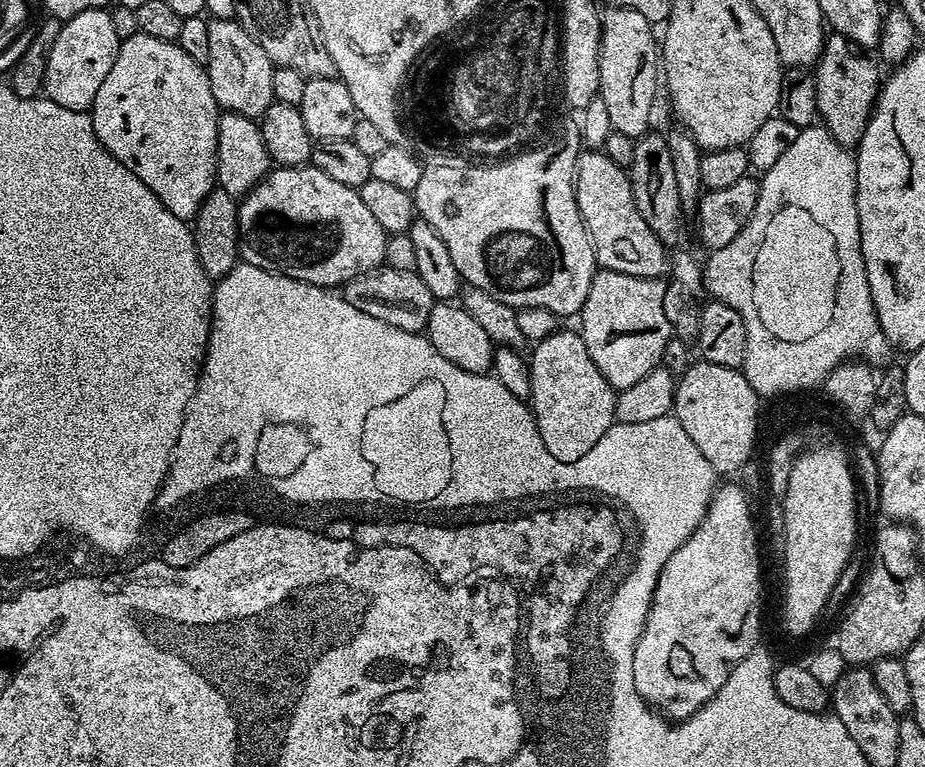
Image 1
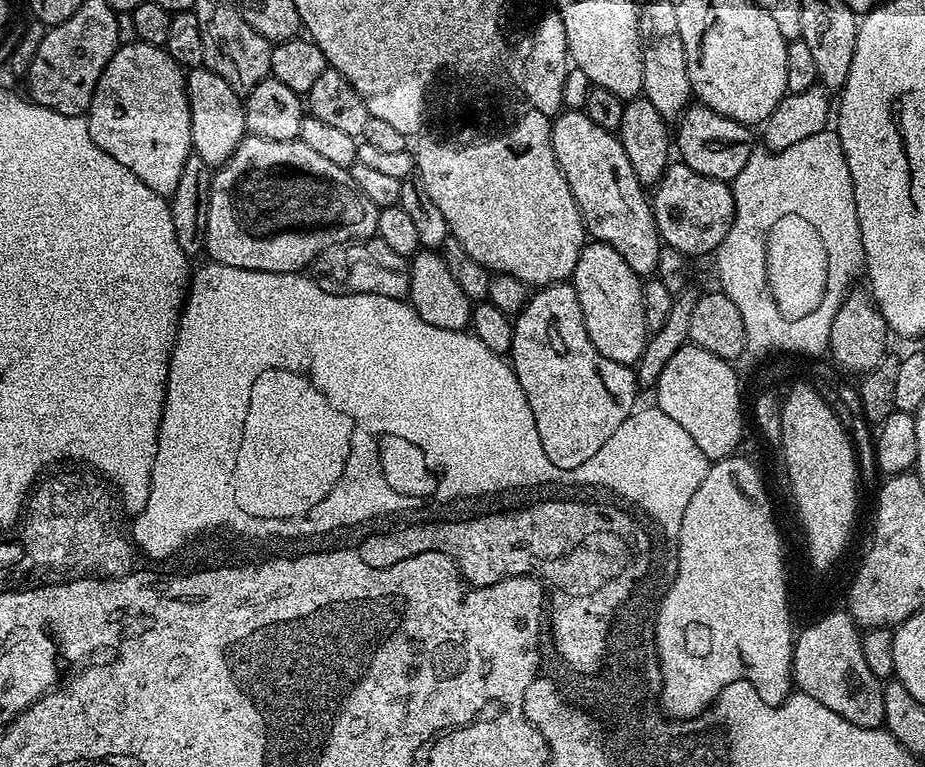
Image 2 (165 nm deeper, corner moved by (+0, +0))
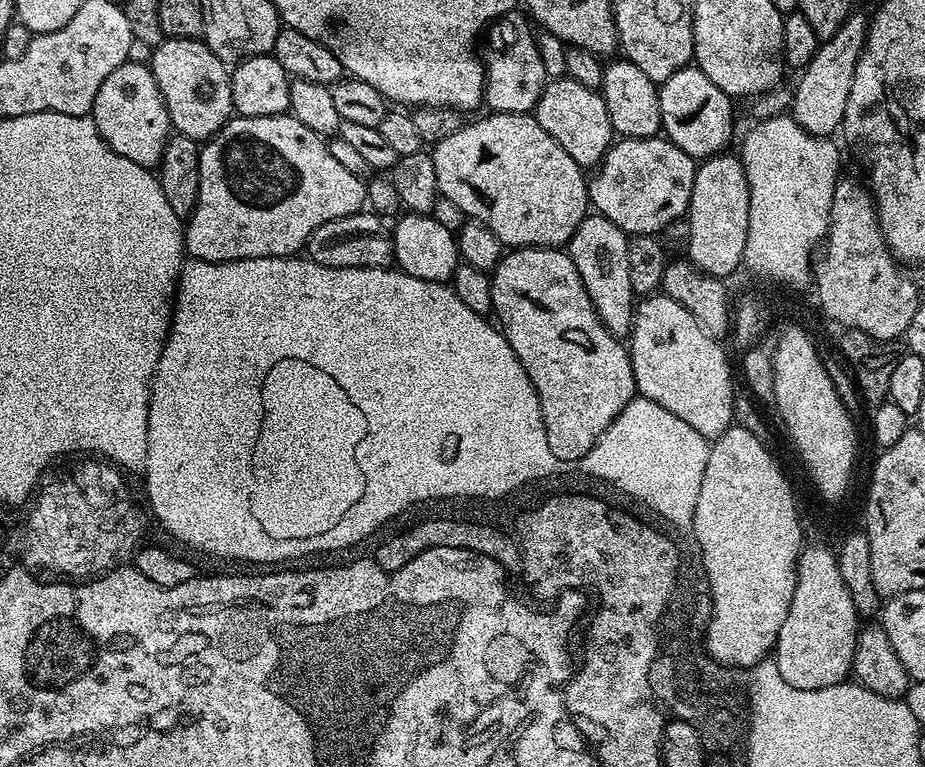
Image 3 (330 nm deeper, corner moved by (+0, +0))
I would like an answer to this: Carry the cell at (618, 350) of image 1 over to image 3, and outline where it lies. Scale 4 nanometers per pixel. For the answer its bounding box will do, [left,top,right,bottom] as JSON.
[566,214,638,338]

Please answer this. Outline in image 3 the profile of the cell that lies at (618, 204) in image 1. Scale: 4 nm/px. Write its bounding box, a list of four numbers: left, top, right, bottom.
[534,74,614,170]

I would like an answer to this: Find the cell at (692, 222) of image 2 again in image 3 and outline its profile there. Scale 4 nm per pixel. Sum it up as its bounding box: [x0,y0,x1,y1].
[588,134,698,234]

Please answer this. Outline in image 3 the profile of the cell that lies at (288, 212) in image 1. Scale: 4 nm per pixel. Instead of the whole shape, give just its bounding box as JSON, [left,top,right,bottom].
[184,114,366,263]

